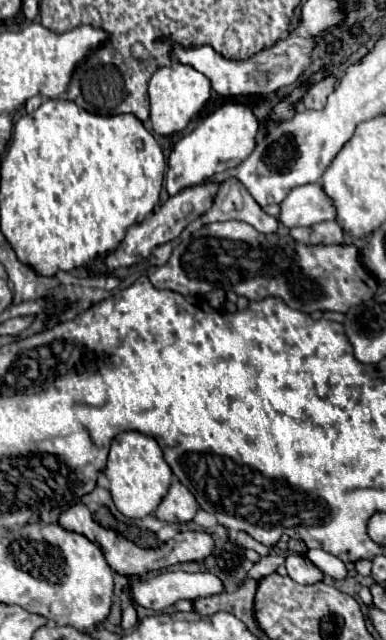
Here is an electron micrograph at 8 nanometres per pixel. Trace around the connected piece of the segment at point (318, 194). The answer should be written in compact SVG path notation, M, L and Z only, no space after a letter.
M319 183L295 187L281 201L279 223L283 223L287 229L311 227L315 223L331 219L335 219L335 209Z

